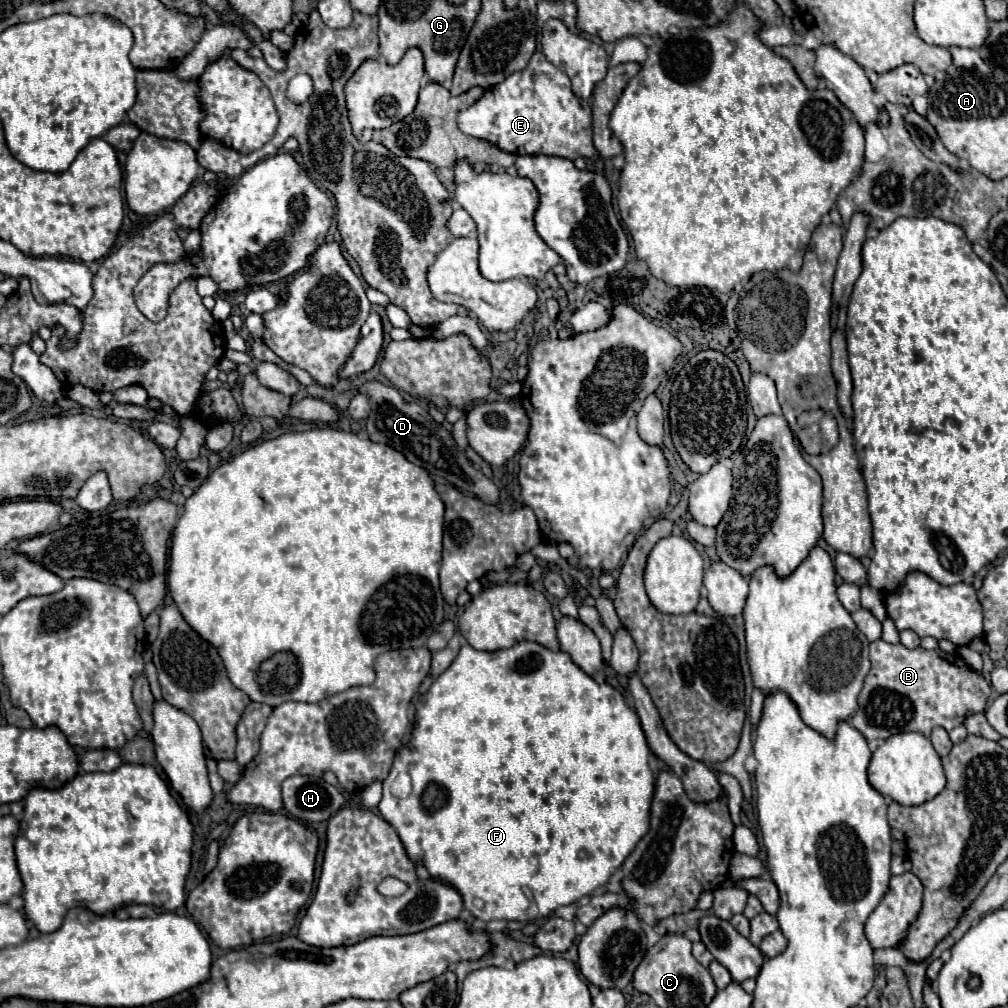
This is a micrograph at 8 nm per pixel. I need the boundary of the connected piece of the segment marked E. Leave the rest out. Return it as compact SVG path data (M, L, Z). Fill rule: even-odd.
M542 52L532 56L526 70L488 88L480 100L462 110L458 114L458 126L464 134L488 140L512 154L548 154L568 160L596 156L590 106L584 100L578 102L570 90L570 78L566 72L550 64Z

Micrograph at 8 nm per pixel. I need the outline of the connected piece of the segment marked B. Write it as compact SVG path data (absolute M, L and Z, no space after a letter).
M876 640L870 644L870 662L872 668L858 694L858 708L848 720L866 740L890 738L910 730L928 736L934 726L942 726L950 732L964 724L970 714L984 712L990 698L990 684L980 672L972 670L958 652L946 654L938 648L924 650L920 646L910 650L902 644Z

